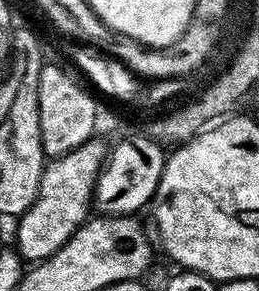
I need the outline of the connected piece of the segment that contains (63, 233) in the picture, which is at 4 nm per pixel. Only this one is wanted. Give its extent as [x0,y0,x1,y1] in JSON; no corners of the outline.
[17,139,108,263]

